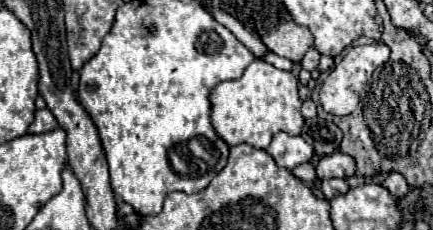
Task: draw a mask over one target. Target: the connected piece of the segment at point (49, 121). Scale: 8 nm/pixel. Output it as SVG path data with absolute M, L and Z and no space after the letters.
M41 109L41 111L35 111L35 121L31 123L31 127L27 129L27 133L47 133L47 131L53 131L57 129L57 119L51 115L49 109Z

